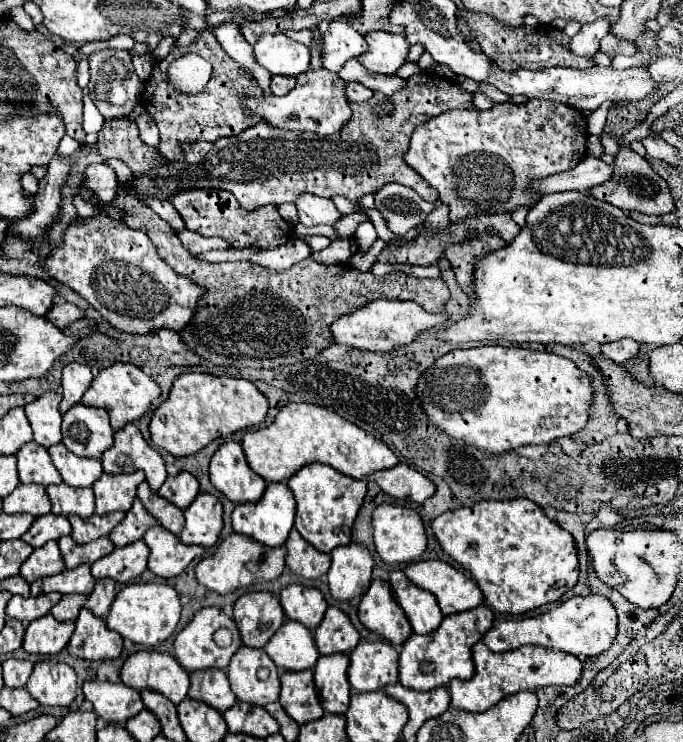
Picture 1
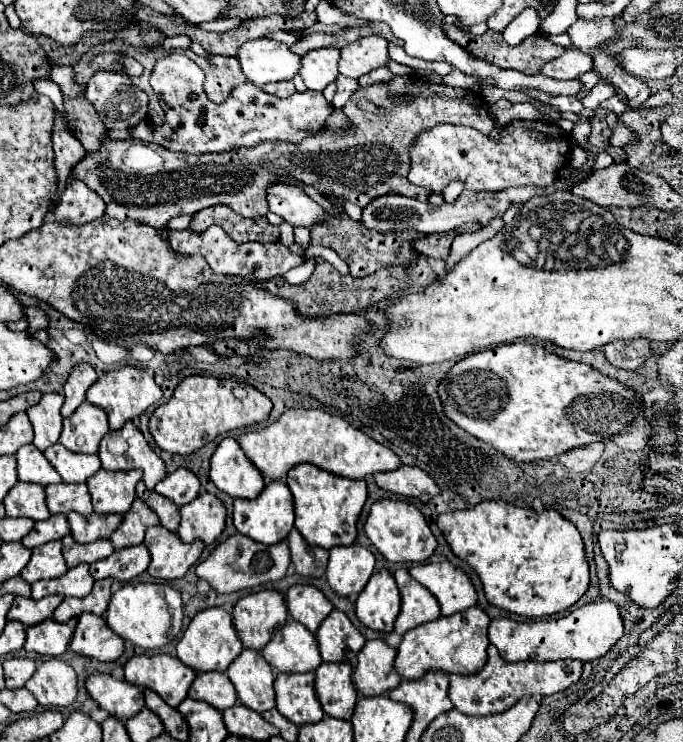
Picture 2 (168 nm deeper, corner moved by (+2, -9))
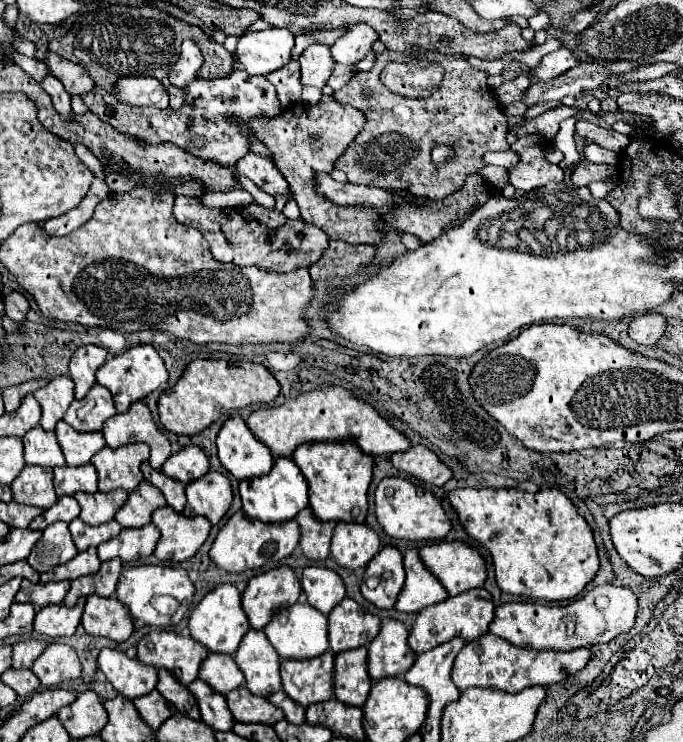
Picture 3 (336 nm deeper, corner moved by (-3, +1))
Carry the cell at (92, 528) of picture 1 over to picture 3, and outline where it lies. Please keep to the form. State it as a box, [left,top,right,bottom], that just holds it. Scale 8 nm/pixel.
[73,489,127,525]

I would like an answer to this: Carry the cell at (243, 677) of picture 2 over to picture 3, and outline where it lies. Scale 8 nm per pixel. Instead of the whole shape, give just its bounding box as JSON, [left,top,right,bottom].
[235,629,281,697]

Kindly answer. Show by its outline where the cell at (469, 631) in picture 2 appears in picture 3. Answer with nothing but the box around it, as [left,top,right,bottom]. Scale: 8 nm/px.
[409,589,493,655]

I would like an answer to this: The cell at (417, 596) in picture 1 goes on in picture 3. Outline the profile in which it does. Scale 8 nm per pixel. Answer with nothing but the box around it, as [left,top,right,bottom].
[395,549,449,613]

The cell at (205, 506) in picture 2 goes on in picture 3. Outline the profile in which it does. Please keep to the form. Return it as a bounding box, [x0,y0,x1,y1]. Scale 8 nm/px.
[183,471,233,525]

